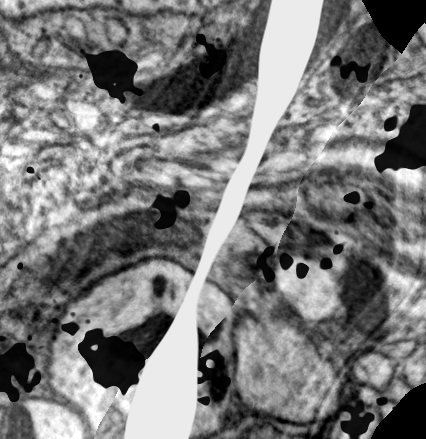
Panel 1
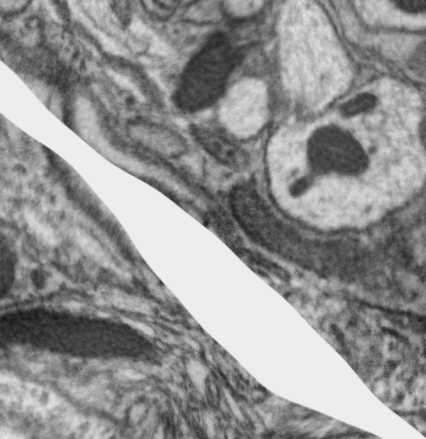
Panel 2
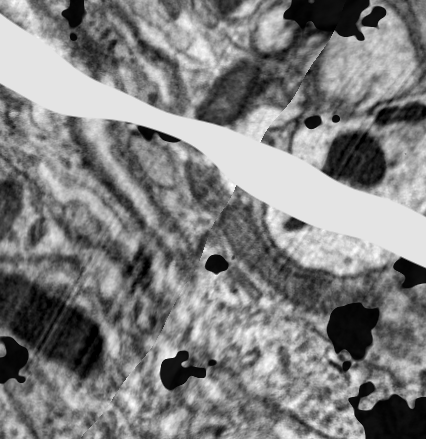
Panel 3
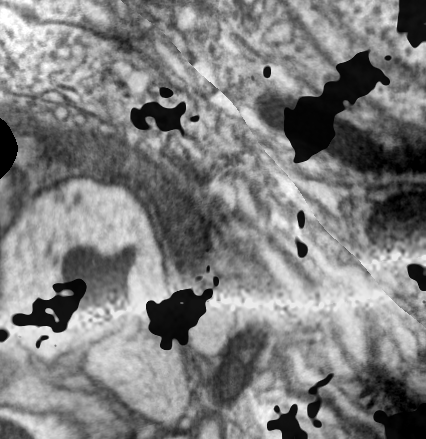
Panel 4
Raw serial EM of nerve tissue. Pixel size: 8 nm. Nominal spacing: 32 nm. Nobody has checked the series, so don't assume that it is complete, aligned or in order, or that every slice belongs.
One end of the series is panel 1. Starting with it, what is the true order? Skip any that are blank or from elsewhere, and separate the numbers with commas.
1, 2, 3, 4

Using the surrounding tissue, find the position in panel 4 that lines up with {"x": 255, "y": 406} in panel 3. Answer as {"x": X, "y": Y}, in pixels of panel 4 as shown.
{"x": 139, "y": 42}

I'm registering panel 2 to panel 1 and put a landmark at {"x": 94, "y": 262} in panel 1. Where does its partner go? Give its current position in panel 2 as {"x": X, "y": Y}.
{"x": 318, "y": 245}

